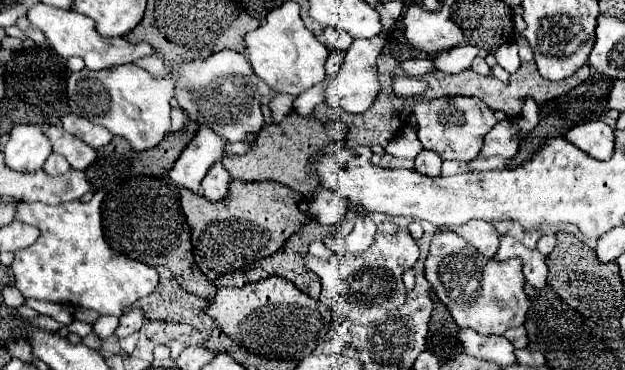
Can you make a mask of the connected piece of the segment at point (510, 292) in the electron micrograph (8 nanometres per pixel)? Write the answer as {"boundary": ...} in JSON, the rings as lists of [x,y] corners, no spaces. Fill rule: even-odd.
{"boundary":[[[446,227],[432,239],[426,259],[426,279],[458,327],[474,329],[480,335],[502,335],[510,327],[520,327],[526,319],[530,301],[522,289],[522,263],[518,259],[488,259]]]}

